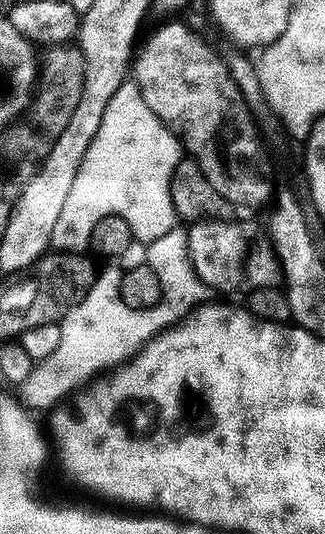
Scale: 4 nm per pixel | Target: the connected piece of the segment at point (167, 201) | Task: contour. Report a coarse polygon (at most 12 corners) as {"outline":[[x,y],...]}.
{"outline":[[134,82],[108,100],[52,244],[121,216],[171,233],[182,141]]}

